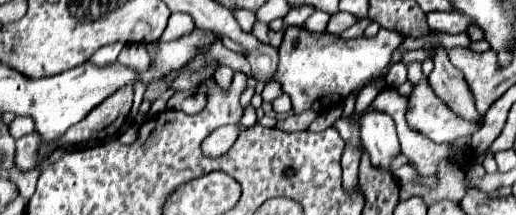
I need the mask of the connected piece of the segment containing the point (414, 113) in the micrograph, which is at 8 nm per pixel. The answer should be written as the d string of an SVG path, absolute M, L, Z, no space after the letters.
M413 61L407 65L409 69L409 81L415 85L413 93L411 93L411 105L409 105L409 111L407 111L407 121L409 121L409 127L411 129L417 129L425 135L429 135L429 139L437 141L437 143L453 143L461 137L471 137L475 131L479 131L483 127L483 121L467 121L463 117L459 117L457 113L453 113L435 93L433 89L429 87L427 79L423 77L421 73L421 63L419 61Z

